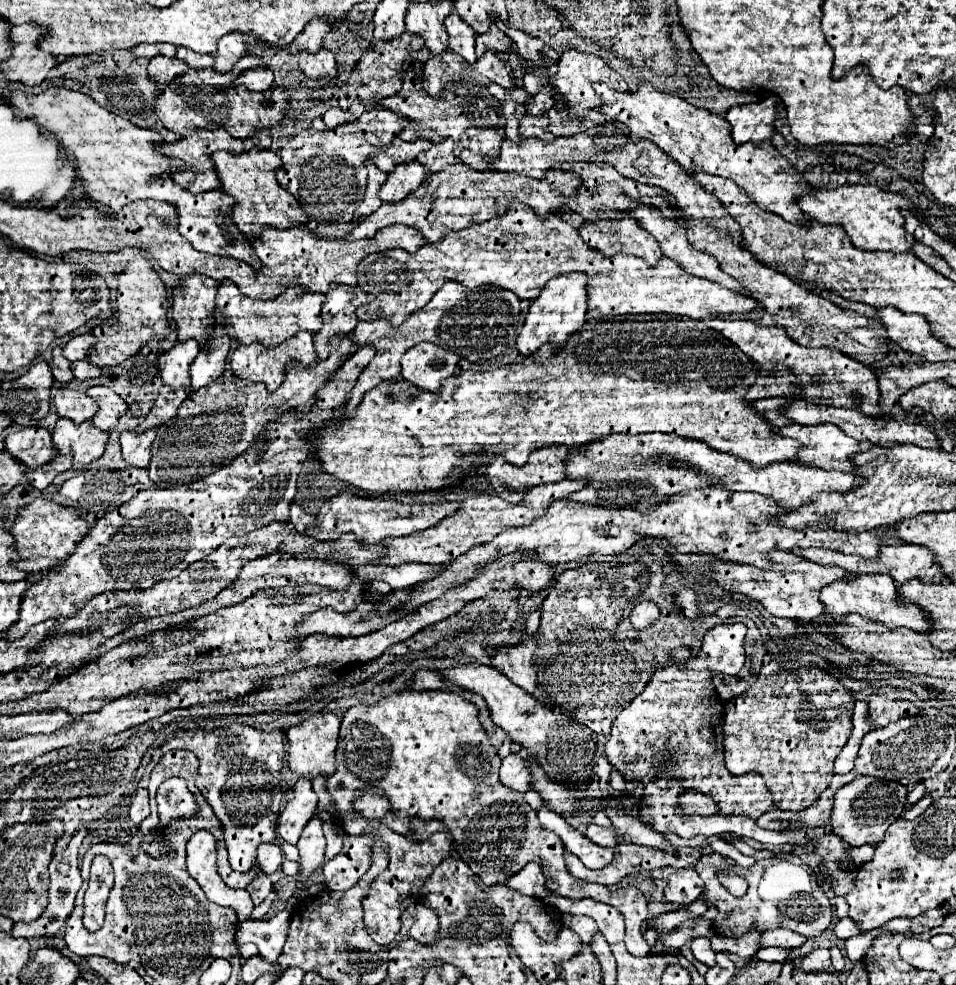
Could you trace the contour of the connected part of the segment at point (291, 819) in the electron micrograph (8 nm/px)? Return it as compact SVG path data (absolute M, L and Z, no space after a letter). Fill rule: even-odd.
M300 777L298 783L294 785L294 791L296 791L294 801L290 801L278 815L278 835L288 843L298 841L304 823L308 823L308 819L316 815L316 803L318 803L310 779Z

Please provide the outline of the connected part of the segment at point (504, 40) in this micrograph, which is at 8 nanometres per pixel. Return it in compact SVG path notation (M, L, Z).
M492 23L492 27L476 37L476 53L482 55L486 49L492 51L510 51L510 39Z

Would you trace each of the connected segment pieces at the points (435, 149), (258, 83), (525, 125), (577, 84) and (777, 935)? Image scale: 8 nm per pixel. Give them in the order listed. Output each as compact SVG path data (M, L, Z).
M446 137L440 143L432 143L432 147L428 151L424 151L422 155L418 155L418 161L428 167L428 173L442 171L448 163L456 163L452 147L454 147L452 139Z
M260 67L260 69L248 69L240 73L240 77L232 85L244 85L248 91L268 91L274 83L274 75L270 69Z
M524 115L520 121L520 135L522 137L530 137L536 135L540 139L554 139L552 133L546 129L546 121L542 117L536 115Z
M566 49L566 51L558 57L558 61L552 61L552 59L544 57L544 63L546 63L548 75L550 75L550 81L554 83L556 93L560 93L571 108L569 119L584 118L589 111L592 109L597 110L598 107L602 105L602 103L600 103L601 99L594 92L592 83L602 81L602 83L606 83L608 87L620 92L625 92L626 89L628 89L626 81L624 81L614 69L610 69L600 57L596 57L596 55L580 53L580 51L576 51L576 49Z
M774 929L774 931L764 931L762 933L762 945L774 945L782 949L793 949L800 947L804 943L802 935L796 935L788 929Z

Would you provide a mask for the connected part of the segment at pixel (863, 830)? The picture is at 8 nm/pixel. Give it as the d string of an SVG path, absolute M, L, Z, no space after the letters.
M858 775L854 781L842 785L834 797L832 809L832 831L840 835L848 845L876 845L884 839L890 823L900 819L908 797L908 789L898 781L880 781L870 775Z

